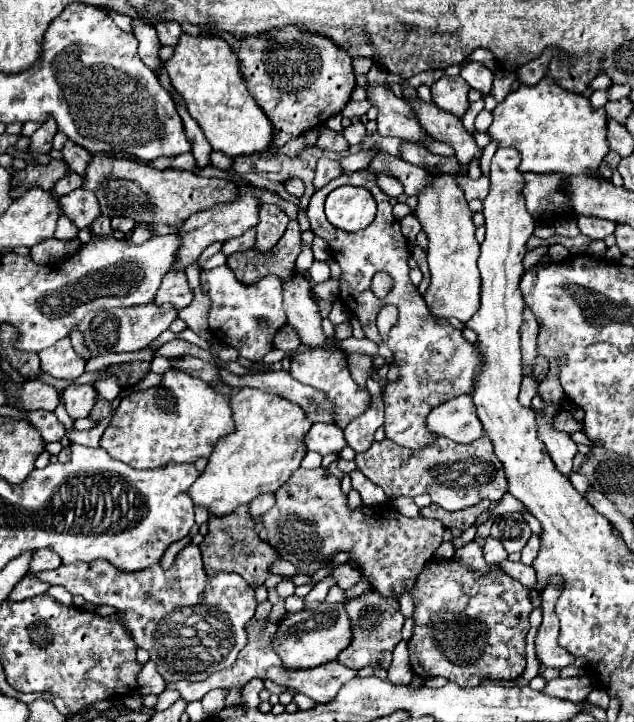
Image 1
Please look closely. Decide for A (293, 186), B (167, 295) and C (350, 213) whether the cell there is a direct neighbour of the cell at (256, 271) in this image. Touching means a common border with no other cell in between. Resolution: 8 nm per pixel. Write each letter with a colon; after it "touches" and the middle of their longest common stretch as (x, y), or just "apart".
A: apart
B: apart
C: apart

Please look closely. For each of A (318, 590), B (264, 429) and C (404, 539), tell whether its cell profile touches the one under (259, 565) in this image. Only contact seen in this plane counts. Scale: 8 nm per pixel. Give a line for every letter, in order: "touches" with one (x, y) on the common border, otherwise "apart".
A: apart
B: touches (231, 513)
C: touches (273, 548)

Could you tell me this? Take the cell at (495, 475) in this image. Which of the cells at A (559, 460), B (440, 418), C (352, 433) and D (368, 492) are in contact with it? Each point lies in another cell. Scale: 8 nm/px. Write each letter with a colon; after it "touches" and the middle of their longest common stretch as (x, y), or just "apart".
A: apart
B: touches (458, 442)
C: touches (367, 449)
D: touches (373, 482)

